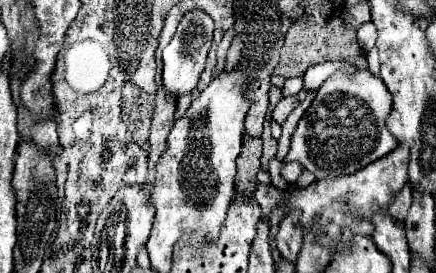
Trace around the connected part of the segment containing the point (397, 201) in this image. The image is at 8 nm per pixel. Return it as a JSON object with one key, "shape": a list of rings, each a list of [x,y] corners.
{"shape":[[[406,184],[402,190],[400,190],[400,194],[392,200],[392,204],[390,204],[390,214],[392,214],[392,218],[396,218],[398,222],[404,222],[404,218],[406,218],[406,212],[408,212],[408,208],[410,208],[410,198],[412,198],[412,188],[410,188],[410,184]]]}

